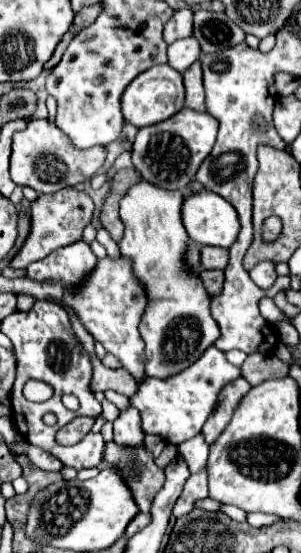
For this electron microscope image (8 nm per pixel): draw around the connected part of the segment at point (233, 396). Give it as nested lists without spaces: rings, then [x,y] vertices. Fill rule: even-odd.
[[[236,378],[236,382],[230,382],[228,386],[224,386],[224,390],[220,392],[216,410],[212,412],[212,416],[208,418],[208,422],[206,422],[204,428],[202,428],[202,434],[204,434],[204,438],[208,438],[210,444],[222,434],[222,430],[226,428],[226,424],[228,424],[230,418],[232,418],[234,408],[238,406],[240,398],[242,398],[250,388],[252,388],[252,386],[250,386],[244,378]]]

